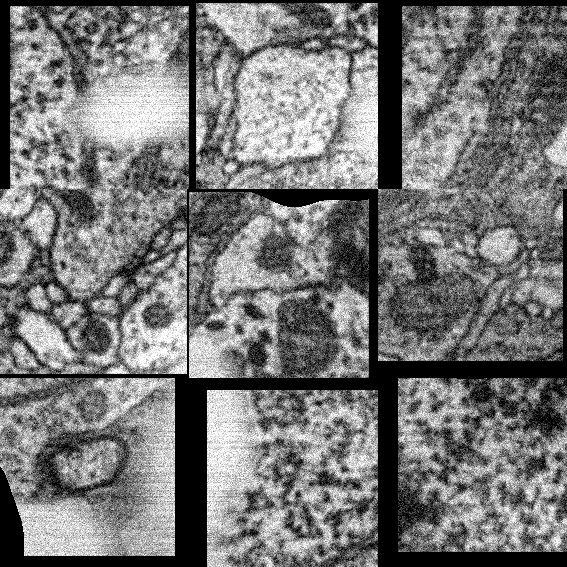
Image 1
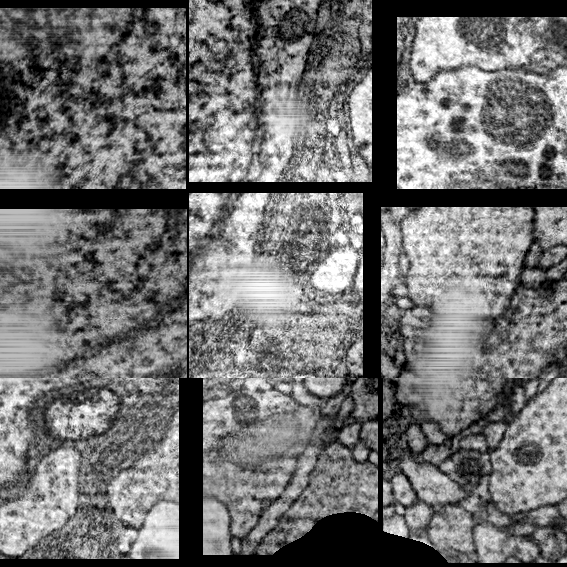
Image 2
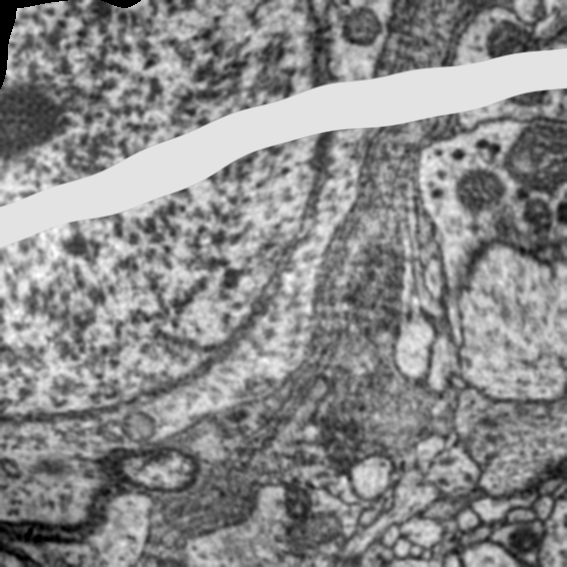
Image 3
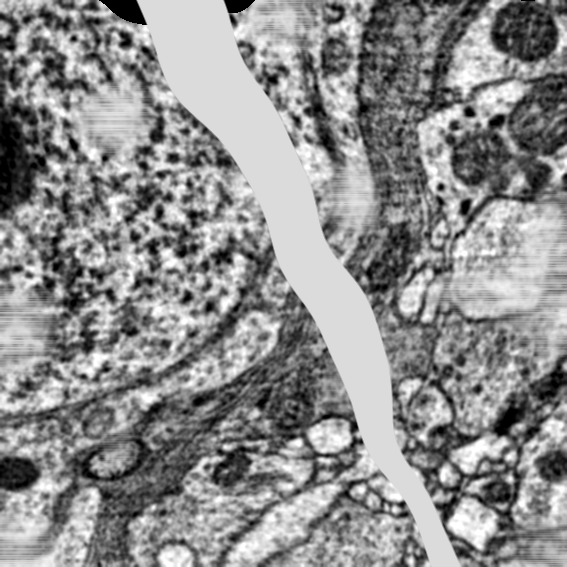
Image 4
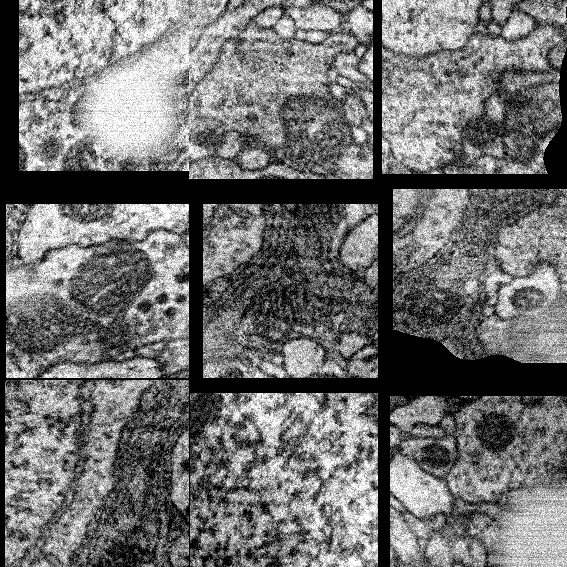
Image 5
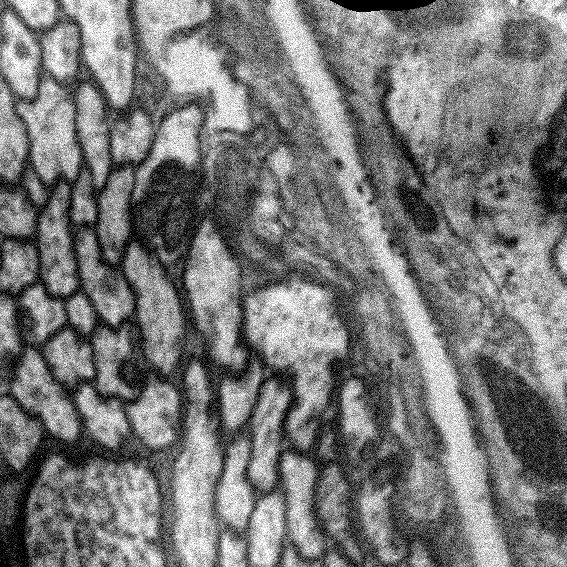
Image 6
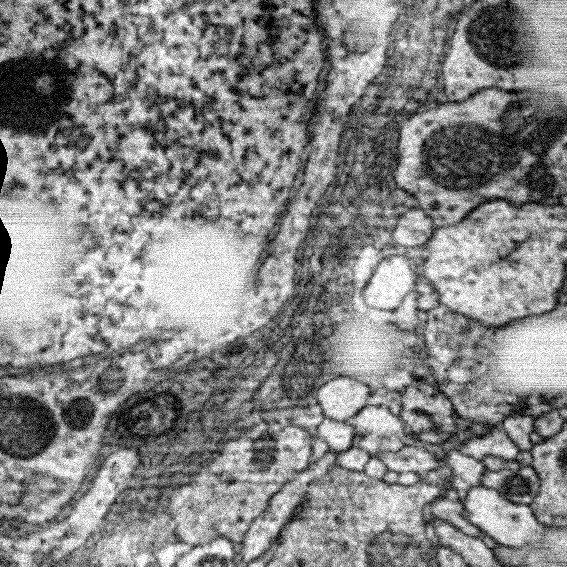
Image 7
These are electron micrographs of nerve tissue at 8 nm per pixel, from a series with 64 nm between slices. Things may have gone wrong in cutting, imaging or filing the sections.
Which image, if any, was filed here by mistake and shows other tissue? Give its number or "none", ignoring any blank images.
6

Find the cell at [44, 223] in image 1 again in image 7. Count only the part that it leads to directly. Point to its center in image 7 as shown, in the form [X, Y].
[426, 409]

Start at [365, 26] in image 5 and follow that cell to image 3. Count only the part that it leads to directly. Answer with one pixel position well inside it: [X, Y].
[468, 522]

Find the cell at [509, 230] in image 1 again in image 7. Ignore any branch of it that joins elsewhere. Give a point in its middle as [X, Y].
[341, 399]

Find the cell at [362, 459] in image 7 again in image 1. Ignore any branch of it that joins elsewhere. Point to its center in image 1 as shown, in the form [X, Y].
[521, 295]

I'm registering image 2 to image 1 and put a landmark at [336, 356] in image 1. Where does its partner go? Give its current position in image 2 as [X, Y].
[545, 121]

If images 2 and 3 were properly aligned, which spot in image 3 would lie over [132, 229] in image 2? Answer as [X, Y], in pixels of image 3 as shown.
[173, 268]

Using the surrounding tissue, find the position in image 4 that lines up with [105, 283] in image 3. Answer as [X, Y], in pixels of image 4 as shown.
[86, 290]

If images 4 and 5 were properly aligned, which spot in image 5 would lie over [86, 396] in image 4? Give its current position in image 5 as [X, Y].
[77, 68]

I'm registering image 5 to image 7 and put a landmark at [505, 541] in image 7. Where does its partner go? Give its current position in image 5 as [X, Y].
[420, 514]

